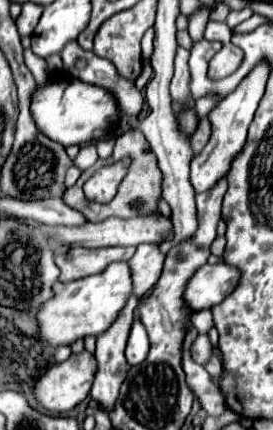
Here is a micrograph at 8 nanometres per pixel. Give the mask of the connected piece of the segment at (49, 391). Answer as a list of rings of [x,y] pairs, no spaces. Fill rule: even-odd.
[[[88,351],[70,355],[64,363],[48,367],[36,381],[34,397],[50,413],[64,413],[90,395],[96,359]]]

